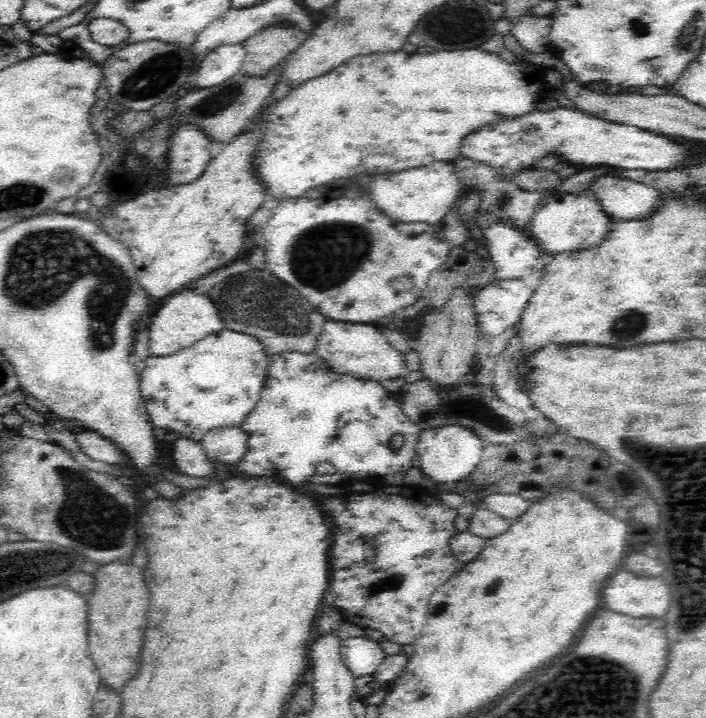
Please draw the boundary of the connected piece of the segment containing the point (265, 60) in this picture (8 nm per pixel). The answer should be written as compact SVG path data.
M274 22L270 26L264 26L262 30L258 30L256 34L250 35L244 42L241 42L245 50L245 59L241 71L246 74L266 74L268 70L282 65L285 58L292 52L296 51L298 46L302 44L310 33L304 32L294 22Z

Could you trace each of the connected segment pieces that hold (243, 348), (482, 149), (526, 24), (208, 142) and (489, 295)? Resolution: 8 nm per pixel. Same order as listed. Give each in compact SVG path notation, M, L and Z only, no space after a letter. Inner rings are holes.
M220 330L172 356L146 358L144 370L138 376L138 392L148 424L178 432L180 437L194 442L200 442L209 430L240 426L262 392L266 356L254 337Z
M558 106L558 108L554 108L554 110L538 110L538 108L534 108L532 111L527 112L524 116L516 116L516 118L502 118L502 120L496 120L496 122L492 122L492 124L484 124L478 132L474 132L474 134L468 134L464 140L462 140L462 146L460 146L460 154L462 156L466 156L466 158L471 158L477 162L484 162L486 165L491 168L510 168L510 170L530 170L536 169L540 160L542 158L546 158L548 156L562 158L564 163L567 166L596 166L596 164L604 164L604 166L614 166L614 168L624 168L624 170L664 170L667 171L668 168L682 168L678 166L678 162L682 162L682 158L686 158L686 146L680 146L680 144L674 144L674 142L670 142L671 139L669 136L666 138L664 135L656 135L652 134L652 132L644 131L641 129L636 130L636 128L626 128L626 126L620 126L620 124L614 124L614 122L606 122L606 120L602 120L602 118L592 118L592 116L586 116L584 112L578 112L578 110L570 110L570 108L562 108L562 106Z
M524 15L510 32L520 46L528 52L544 52L548 47L550 34L550 18L546 16L532 17Z
M196 122L178 125L169 154L174 160L174 172L178 174L170 174L170 184L190 184L198 180L213 160L212 144L213 138Z
M524 275L494 276L478 288L474 297L481 334L498 336L519 323L534 293Z

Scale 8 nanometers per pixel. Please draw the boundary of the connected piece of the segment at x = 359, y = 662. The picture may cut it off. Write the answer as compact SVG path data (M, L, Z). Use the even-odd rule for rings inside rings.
M354 636L339 642L342 662L356 677L370 675L386 657L376 636Z

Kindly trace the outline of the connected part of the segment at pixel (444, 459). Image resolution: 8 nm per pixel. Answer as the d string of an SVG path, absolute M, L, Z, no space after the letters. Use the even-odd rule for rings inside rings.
M459 424L436 426L420 433L415 452L421 460L421 470L431 479L431 482L453 482L469 476L482 462L485 441L474 429Z

